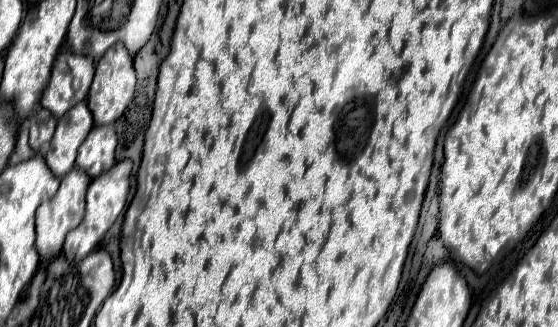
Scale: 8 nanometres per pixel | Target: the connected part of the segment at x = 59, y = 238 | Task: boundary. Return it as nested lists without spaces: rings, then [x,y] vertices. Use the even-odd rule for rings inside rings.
[[[73,168],[67,176],[61,178],[59,192],[53,198],[43,200],[41,206],[37,208],[37,252],[41,256],[41,262],[49,264],[51,260],[55,260],[55,256],[61,254],[67,232],[77,228],[79,220],[83,220],[85,192],[89,188],[89,182],[91,182],[91,178],[85,176],[85,172],[79,172],[79,168]]]

